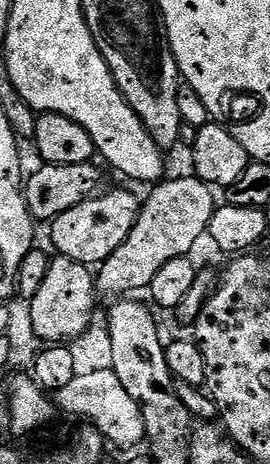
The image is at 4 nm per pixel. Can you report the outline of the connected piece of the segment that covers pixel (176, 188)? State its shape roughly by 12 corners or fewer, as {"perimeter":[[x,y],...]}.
{"perimeter":[[195,176],[153,185],[98,267],[109,299],[189,257],[218,205]]}

